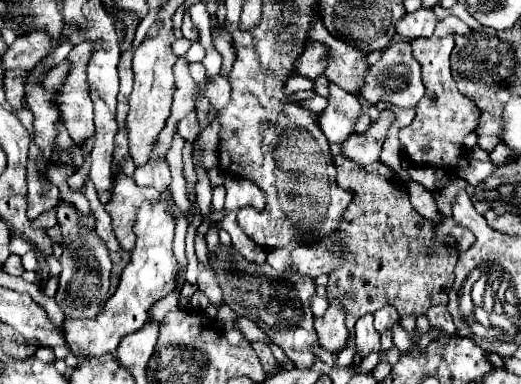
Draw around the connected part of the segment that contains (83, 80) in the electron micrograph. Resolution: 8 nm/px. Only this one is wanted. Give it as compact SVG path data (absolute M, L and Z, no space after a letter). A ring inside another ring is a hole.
M83 41L73 47L69 61L73 63L65 87L57 95L57 105L63 113L63 123L75 143L83 143L95 133L93 125L93 101L89 97L87 65L93 53L93 41Z

